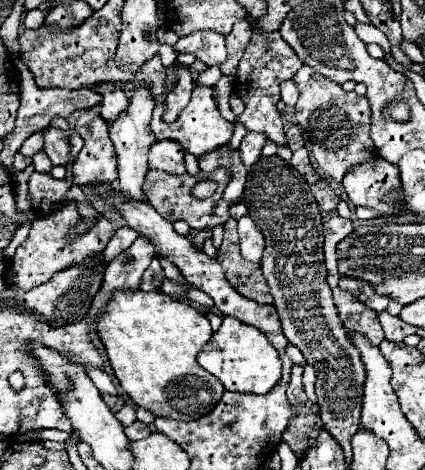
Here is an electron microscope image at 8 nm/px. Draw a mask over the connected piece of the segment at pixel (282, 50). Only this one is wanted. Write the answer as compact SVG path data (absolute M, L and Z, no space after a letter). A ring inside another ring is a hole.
M254 32L250 44L246 46L246 52L238 64L238 76L236 76L236 90L238 96L244 100L246 110L238 116L238 122L242 122L248 130L264 134L268 140L272 140L278 146L286 146L284 136L284 124L276 110L276 104L280 100L280 82L290 80L298 68L302 66L302 60L296 56L296 52L282 40L280 32Z

